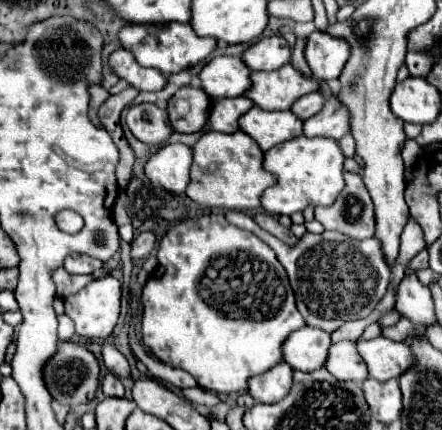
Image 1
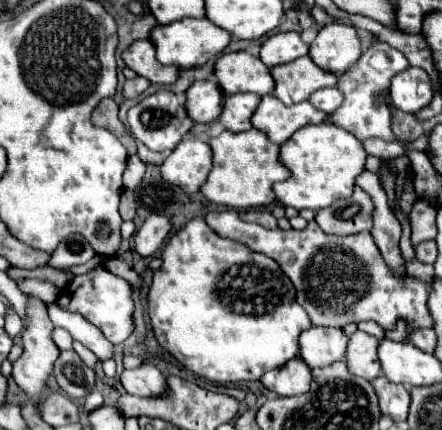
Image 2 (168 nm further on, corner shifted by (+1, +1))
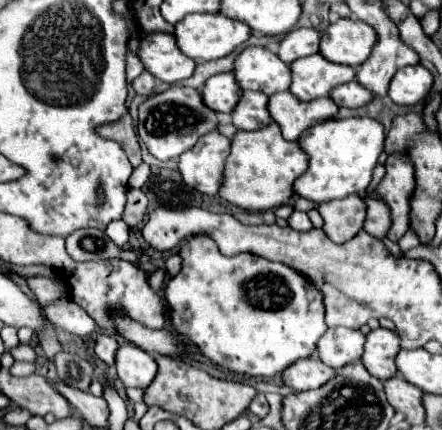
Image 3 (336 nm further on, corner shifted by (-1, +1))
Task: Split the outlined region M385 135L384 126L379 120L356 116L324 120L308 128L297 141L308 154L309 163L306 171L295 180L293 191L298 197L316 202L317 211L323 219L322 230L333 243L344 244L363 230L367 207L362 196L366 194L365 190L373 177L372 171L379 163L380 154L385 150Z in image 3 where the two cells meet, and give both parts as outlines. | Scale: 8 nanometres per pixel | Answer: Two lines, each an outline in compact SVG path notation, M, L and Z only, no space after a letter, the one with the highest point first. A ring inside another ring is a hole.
M371 117L329 119L308 128L297 141L308 154L308 168L295 180L294 193L317 205L351 194L363 196L372 180L372 171L379 163L379 156L385 150L385 135L384 126Z
M351 194L321 202L317 211L322 216L322 230L327 238L333 243L344 244L363 230L367 207L361 195Z

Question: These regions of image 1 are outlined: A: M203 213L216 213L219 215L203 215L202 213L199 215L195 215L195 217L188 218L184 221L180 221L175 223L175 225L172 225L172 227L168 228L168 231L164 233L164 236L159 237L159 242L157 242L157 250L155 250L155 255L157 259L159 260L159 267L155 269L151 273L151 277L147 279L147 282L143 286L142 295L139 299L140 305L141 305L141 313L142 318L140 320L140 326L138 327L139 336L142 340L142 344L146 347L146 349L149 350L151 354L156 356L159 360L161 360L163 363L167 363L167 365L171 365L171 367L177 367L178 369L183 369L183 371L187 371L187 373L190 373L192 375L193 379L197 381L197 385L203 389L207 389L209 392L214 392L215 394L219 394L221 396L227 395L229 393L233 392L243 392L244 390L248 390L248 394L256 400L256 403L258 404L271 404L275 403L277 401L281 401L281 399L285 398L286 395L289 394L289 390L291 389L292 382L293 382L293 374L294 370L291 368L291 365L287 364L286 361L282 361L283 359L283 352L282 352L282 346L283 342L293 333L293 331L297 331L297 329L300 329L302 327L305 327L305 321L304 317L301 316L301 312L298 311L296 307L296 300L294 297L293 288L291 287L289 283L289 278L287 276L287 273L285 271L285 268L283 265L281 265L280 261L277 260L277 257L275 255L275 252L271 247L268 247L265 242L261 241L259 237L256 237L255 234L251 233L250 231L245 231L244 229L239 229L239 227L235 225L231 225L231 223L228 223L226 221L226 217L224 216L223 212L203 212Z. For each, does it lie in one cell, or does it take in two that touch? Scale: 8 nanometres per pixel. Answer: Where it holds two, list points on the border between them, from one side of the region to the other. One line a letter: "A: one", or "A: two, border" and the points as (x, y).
A: two, border (281, 361), (261, 374), (253, 376), (247, 382), (248, 389)

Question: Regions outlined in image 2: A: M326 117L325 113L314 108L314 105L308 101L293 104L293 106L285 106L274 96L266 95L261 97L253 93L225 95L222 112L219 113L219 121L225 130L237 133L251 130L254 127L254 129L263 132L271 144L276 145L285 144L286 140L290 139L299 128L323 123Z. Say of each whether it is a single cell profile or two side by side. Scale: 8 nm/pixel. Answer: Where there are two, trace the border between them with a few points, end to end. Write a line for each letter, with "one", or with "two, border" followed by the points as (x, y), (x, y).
A: two, border (261, 97), (250, 117), (250, 124), (252, 126)

